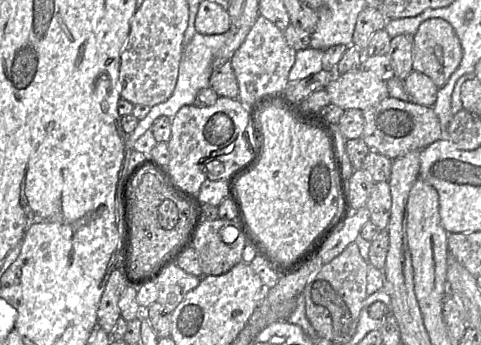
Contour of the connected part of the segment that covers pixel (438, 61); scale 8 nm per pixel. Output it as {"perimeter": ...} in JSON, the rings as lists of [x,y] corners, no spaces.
{"perimeter":[[[431,18],[419,26],[414,35],[413,70],[432,79],[438,88],[443,87],[462,60],[462,47],[449,22],[442,18]]]}

